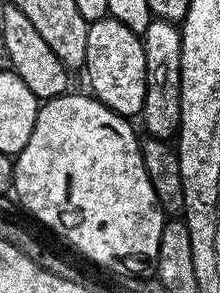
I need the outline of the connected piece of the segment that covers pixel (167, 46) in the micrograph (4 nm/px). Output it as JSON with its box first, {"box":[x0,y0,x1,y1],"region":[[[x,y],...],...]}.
{"box":[138,18,182,140],"region":[[[153,18],[152,23],[146,29],[146,33],[142,37],[144,41],[144,52],[146,53],[146,101],[142,105],[138,119],[139,122],[144,122],[144,127],[149,136],[153,139],[167,139],[171,140],[173,136],[180,130],[180,114],[182,113],[182,31],[179,26],[165,19]]]}

